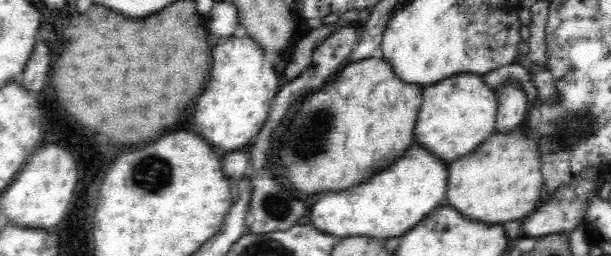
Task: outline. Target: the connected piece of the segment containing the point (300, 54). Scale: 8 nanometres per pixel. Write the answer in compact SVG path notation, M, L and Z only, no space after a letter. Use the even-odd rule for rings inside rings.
M338 21L337 23L330 25L320 25L307 36L305 35L305 37L297 44L295 54L292 56L292 61L282 74L284 85L300 78L300 74L303 74L305 69L311 66L315 44L327 39L331 34L334 34L336 30L341 27L342 22L343 21Z

